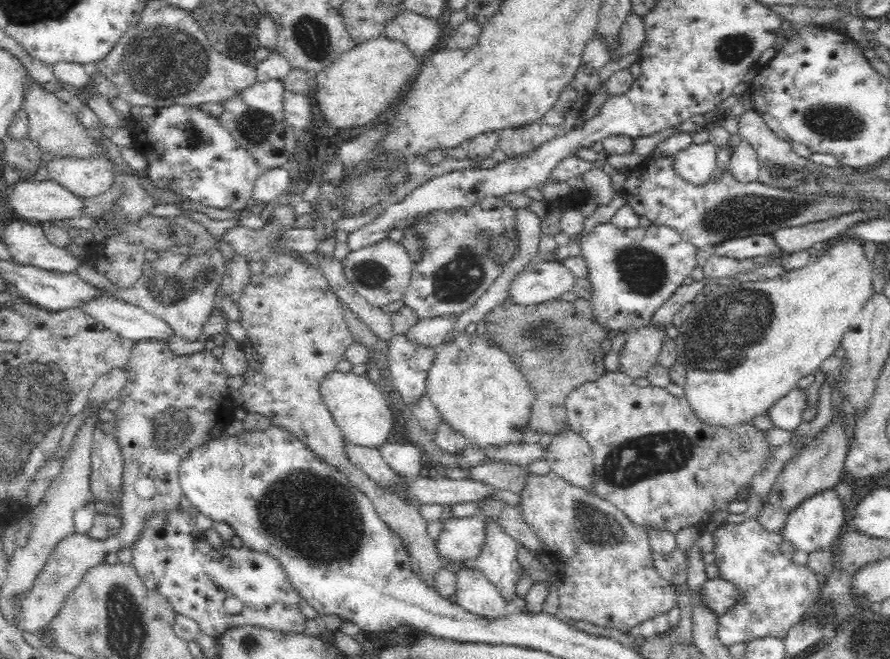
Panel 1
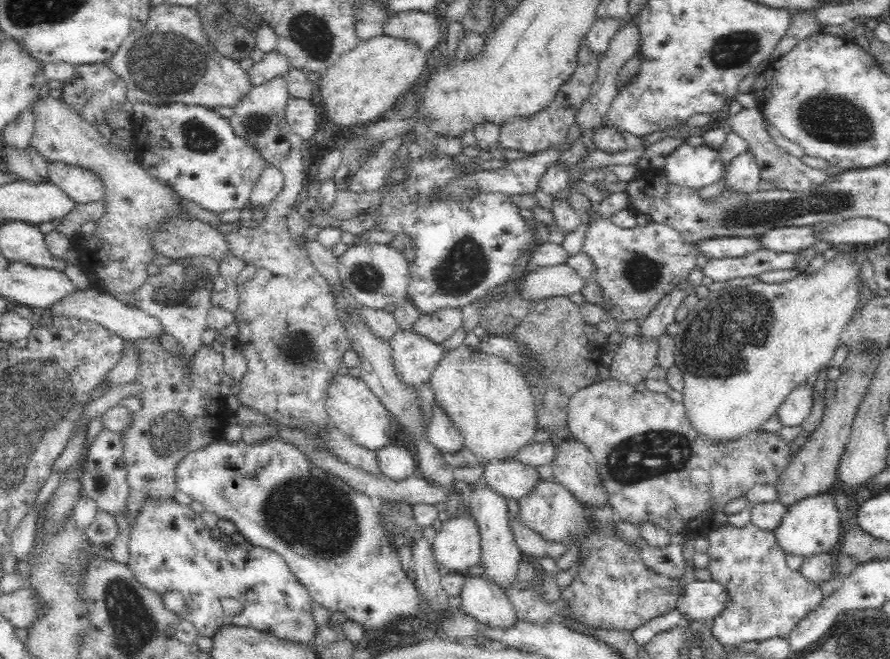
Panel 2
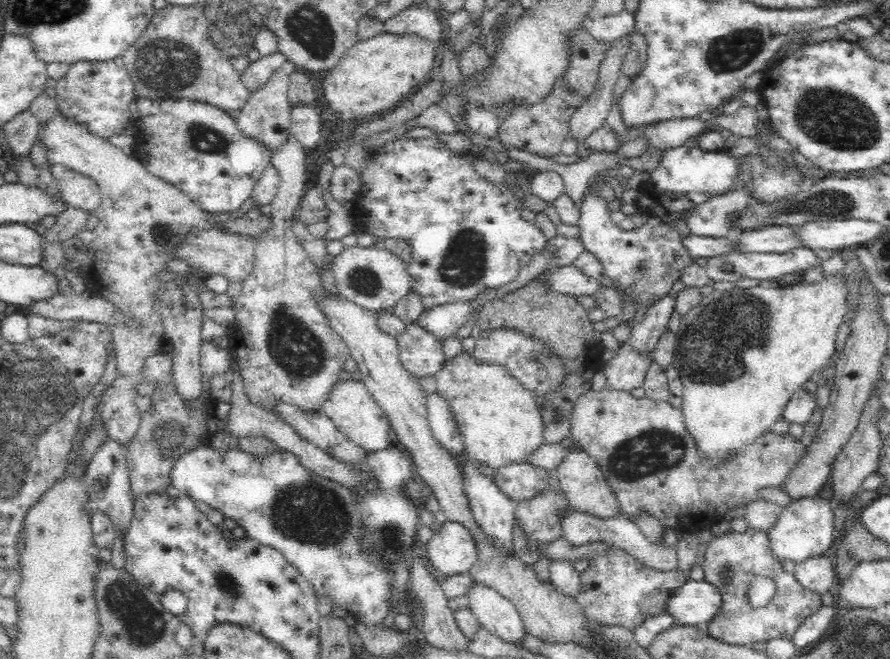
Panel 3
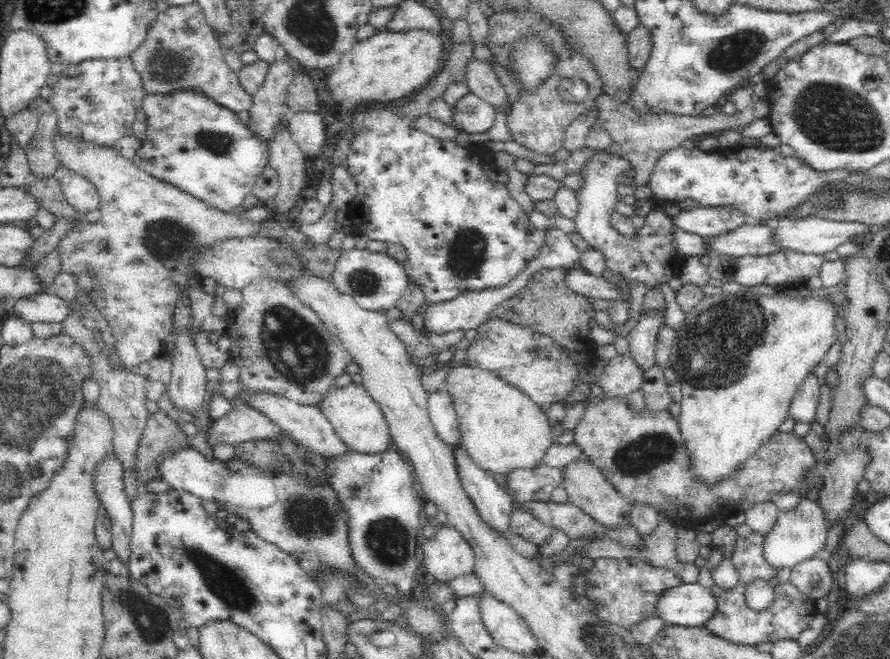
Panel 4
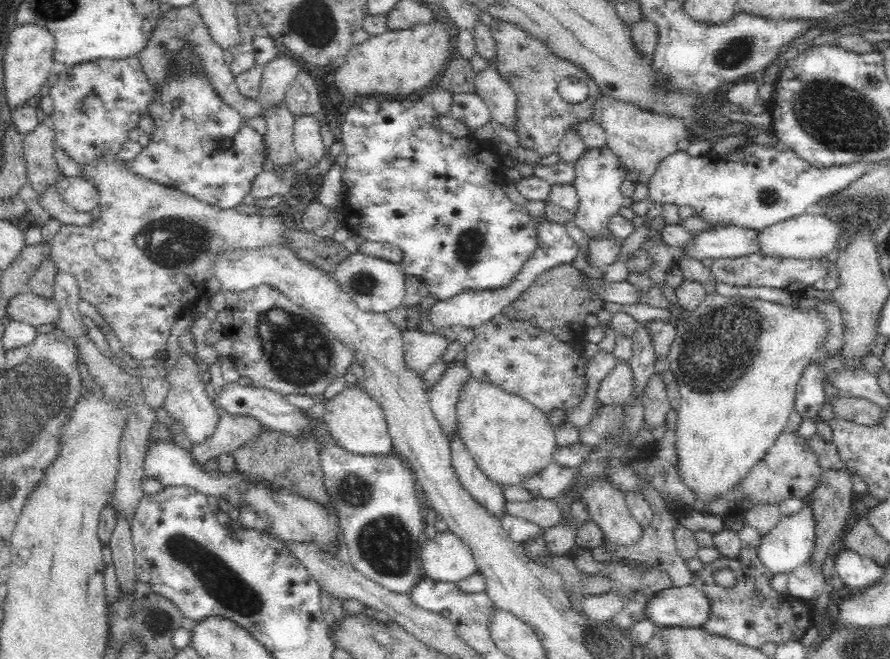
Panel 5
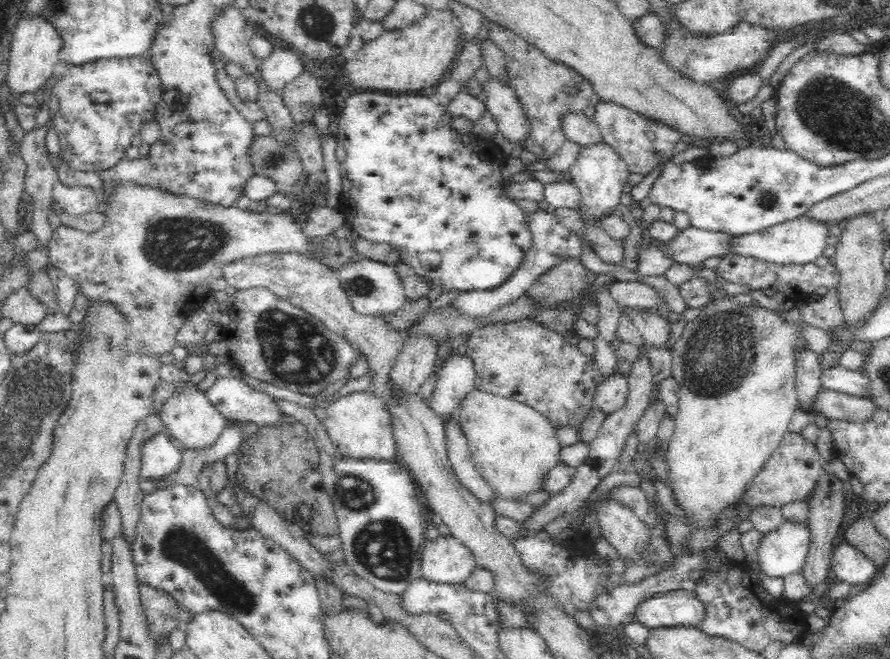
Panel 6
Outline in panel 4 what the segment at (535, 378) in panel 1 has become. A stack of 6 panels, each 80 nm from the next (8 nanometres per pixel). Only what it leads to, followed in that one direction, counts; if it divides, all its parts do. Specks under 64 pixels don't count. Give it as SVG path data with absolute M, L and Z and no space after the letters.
M550 268L538 271L532 275L532 280L512 299L508 299L490 313L490 319L498 318L510 323L522 325L526 329L540 332L552 338L552 341L560 344L564 351L570 353L570 357L576 360L580 368L580 380L576 384L576 390L572 396L563 402L564 407L575 406L580 400L587 400L591 394L591 381L587 376L587 367L597 358L598 346L590 339L591 331L589 321L595 318L596 310L588 301L588 297L582 296L566 286L565 278L570 268Z

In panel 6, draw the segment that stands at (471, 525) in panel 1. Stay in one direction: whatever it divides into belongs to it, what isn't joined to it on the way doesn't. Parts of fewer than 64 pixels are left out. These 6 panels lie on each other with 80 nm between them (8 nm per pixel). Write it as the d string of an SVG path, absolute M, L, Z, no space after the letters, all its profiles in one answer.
M454 537L425 538L420 550L422 577L438 584L460 584L472 574L476 559Z

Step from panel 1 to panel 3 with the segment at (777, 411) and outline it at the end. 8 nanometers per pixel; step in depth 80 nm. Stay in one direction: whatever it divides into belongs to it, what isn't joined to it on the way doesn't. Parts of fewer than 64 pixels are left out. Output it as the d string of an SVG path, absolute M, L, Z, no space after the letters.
M808 380L805 384L794 392L785 406L783 418L791 424L804 424L810 420L816 404L817 384Z

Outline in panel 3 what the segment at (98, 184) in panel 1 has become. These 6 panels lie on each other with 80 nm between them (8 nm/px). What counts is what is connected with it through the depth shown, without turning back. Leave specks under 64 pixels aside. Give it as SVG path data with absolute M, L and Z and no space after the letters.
M60 163L51 164L51 171L57 180L61 198L70 207L96 211L101 202L101 194L96 181Z

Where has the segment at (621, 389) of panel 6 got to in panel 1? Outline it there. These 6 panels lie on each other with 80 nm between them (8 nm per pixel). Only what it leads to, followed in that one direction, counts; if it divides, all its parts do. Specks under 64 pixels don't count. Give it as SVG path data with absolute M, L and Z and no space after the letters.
M649 324L634 332L626 333L625 337L624 348L618 353L618 372L626 374L634 381L646 377L651 368L658 364L663 341L667 338L665 328L655 328Z

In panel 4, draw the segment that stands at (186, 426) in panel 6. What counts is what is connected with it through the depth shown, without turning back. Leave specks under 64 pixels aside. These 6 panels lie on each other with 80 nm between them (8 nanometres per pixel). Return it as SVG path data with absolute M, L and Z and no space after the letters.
M184 330L176 338L176 350L174 350L171 380L167 386L167 393L170 396L170 402L178 411L181 410L194 417L193 422L198 432L208 432L208 428L213 422L209 411L209 403L204 401L205 396L208 394L205 388L207 378L204 368L195 342L192 342L192 338L189 338L188 331Z

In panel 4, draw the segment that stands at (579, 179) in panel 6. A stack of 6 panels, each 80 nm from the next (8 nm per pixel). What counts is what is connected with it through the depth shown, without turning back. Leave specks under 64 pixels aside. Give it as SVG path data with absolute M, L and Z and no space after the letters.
M596 150L580 169L582 184L576 190L579 204L573 218L577 230L589 246L604 253L610 270L621 272L627 282L642 282L647 288L658 287L677 276L684 258L674 245L673 220L664 215L664 211L651 212L648 225L642 227L637 237L622 236L610 226L610 219L618 202L617 178L629 173L630 163L624 157L618 157L606 150Z

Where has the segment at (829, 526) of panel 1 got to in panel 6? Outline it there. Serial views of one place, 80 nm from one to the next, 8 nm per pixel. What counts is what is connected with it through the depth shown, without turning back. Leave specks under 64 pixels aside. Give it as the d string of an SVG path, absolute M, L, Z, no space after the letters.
M782 521L782 524L763 534L757 549L760 569L770 578L784 578L801 570L810 548L809 525Z

